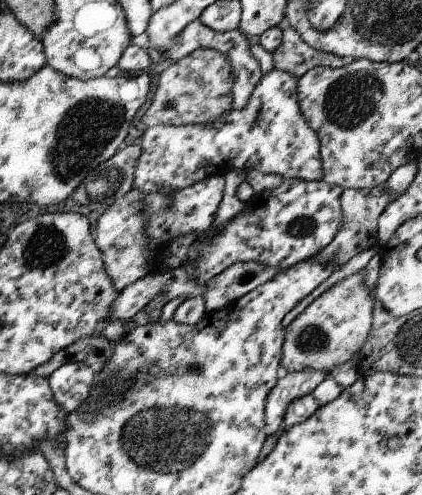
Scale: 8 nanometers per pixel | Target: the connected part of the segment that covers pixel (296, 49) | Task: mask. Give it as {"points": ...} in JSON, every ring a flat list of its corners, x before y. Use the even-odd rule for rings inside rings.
{"points":[[291,26,281,31,281,45,273,53,268,52,261,44,250,45,251,55,259,62,263,76,276,68,300,78,314,67,340,68,353,60,313,49]]}

